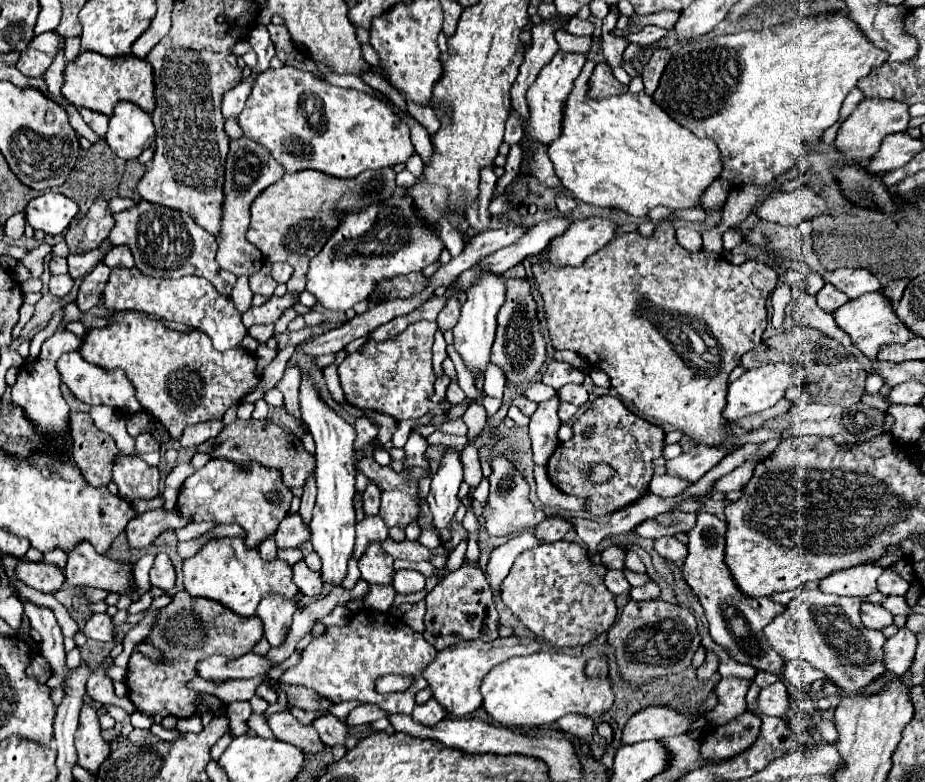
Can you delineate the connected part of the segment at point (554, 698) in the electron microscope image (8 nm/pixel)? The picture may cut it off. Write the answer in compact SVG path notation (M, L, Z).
M536 652L510 658L492 668L482 682L484 710L506 728L542 728L566 714L600 718L614 702L612 680L610 676L590 678L584 674L584 668L586 660L560 652Z

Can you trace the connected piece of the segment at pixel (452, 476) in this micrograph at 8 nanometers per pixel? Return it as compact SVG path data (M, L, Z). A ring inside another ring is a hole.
M448 450L440 460L440 470L432 478L432 488L428 494L428 504L432 510L432 526L440 536L440 546L446 546L452 538L450 520L460 506L458 488L462 484L462 462L454 450Z

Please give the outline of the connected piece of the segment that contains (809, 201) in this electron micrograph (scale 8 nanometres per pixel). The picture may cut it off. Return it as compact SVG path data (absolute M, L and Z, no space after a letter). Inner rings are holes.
M796 188L792 192L774 190L760 202L754 214L762 220L784 226L798 226L802 220L818 216L824 210L824 204L824 198L814 194L810 188Z

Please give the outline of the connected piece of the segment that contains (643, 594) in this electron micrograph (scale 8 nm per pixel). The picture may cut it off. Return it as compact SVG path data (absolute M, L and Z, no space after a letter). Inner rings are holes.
M652 578L644 586L630 590L632 600L658 600L658 596L660 596L660 588Z

